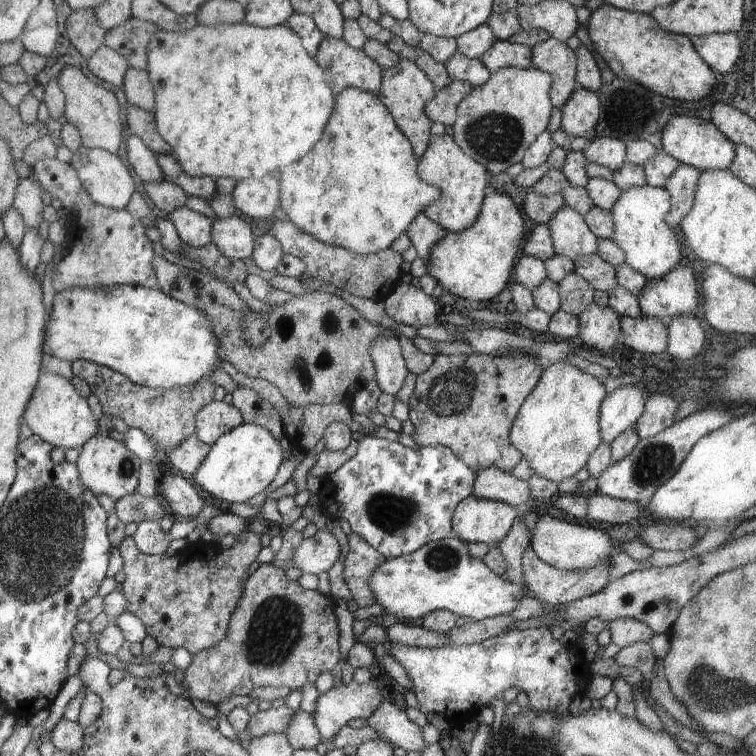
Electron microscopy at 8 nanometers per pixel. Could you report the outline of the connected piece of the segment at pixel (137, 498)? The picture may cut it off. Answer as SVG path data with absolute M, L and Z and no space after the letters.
M136 492L123 496L115 501L115 511L118 520L127 524L140 524L144 521L158 521L169 515L166 505L158 497L147 497Z

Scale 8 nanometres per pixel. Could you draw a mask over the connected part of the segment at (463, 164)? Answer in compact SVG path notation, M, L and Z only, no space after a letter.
M434 135L429 148L421 156L418 172L423 181L441 189L442 196L425 208L424 214L443 229L460 232L476 224L484 204L484 190L488 186L488 171L481 162L474 160L460 148L452 135Z

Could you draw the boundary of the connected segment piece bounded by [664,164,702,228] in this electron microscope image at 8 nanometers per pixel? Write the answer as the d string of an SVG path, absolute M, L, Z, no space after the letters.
M681 164L666 181L664 188L672 198L672 210L666 216L666 222L674 228L693 208L701 171L699 168Z

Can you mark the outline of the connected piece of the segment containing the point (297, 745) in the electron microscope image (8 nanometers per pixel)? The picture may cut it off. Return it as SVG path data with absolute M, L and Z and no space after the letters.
M302 710L290 719L284 733L293 749L314 749L319 742L323 742L322 735L313 723L313 716Z

